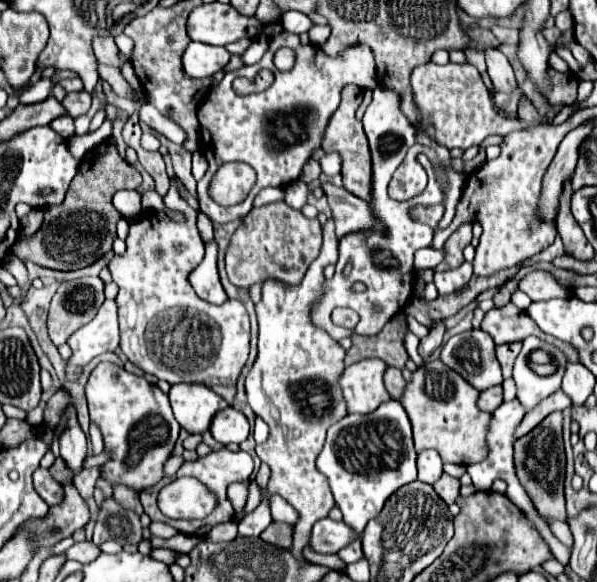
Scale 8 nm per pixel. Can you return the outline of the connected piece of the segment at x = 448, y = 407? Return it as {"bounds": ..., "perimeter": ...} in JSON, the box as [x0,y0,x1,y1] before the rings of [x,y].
{"bounds":[400,359,490,467],"perimeter":[[[434,359],[418,367],[400,397],[400,403],[412,423],[416,451],[436,449],[444,463],[458,463],[466,467],[482,461],[488,455],[486,427],[490,413],[480,411],[476,407],[476,399],[478,391],[448,365],[442,365],[442,359]]]}

